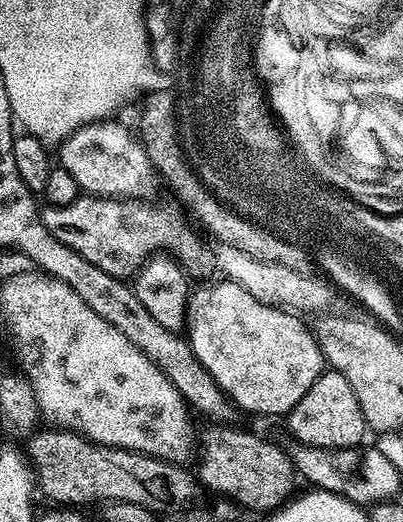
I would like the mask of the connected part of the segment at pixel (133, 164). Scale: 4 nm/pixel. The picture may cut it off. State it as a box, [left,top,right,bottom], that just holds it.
[58,119,159,200]

